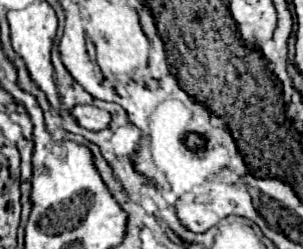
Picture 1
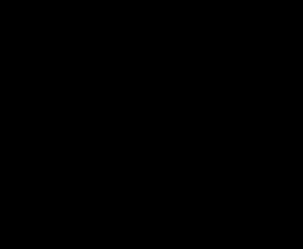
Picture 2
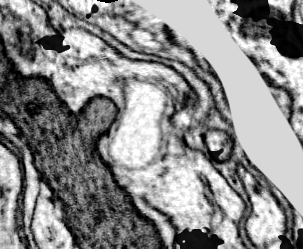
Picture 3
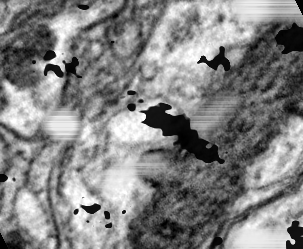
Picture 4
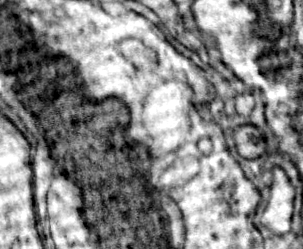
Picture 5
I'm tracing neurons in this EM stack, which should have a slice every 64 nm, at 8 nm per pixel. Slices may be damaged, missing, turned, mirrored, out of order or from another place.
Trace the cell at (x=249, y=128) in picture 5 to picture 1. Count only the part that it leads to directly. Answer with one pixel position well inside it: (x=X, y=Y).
(x=96, y=119)

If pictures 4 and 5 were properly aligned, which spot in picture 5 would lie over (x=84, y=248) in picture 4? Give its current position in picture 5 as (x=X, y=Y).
(x=69, y=9)

